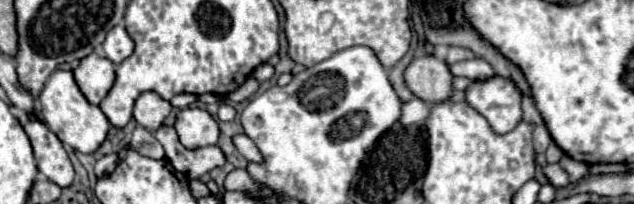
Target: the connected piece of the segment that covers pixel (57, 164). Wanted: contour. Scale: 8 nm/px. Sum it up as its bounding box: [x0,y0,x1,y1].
[23,119,73,187]

